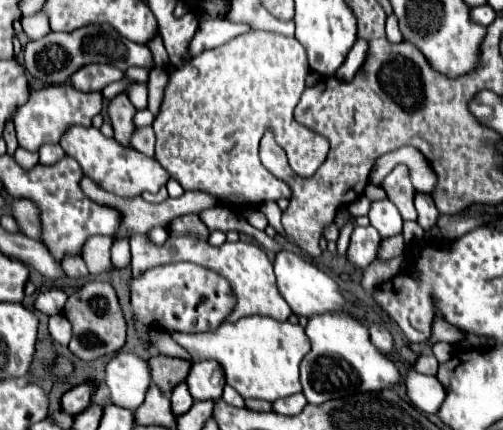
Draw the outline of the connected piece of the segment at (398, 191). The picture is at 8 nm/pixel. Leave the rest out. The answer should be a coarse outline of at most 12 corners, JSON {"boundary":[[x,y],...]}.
{"boundary":[[397,165],[381,187],[403,219],[415,219],[415,189]]}

